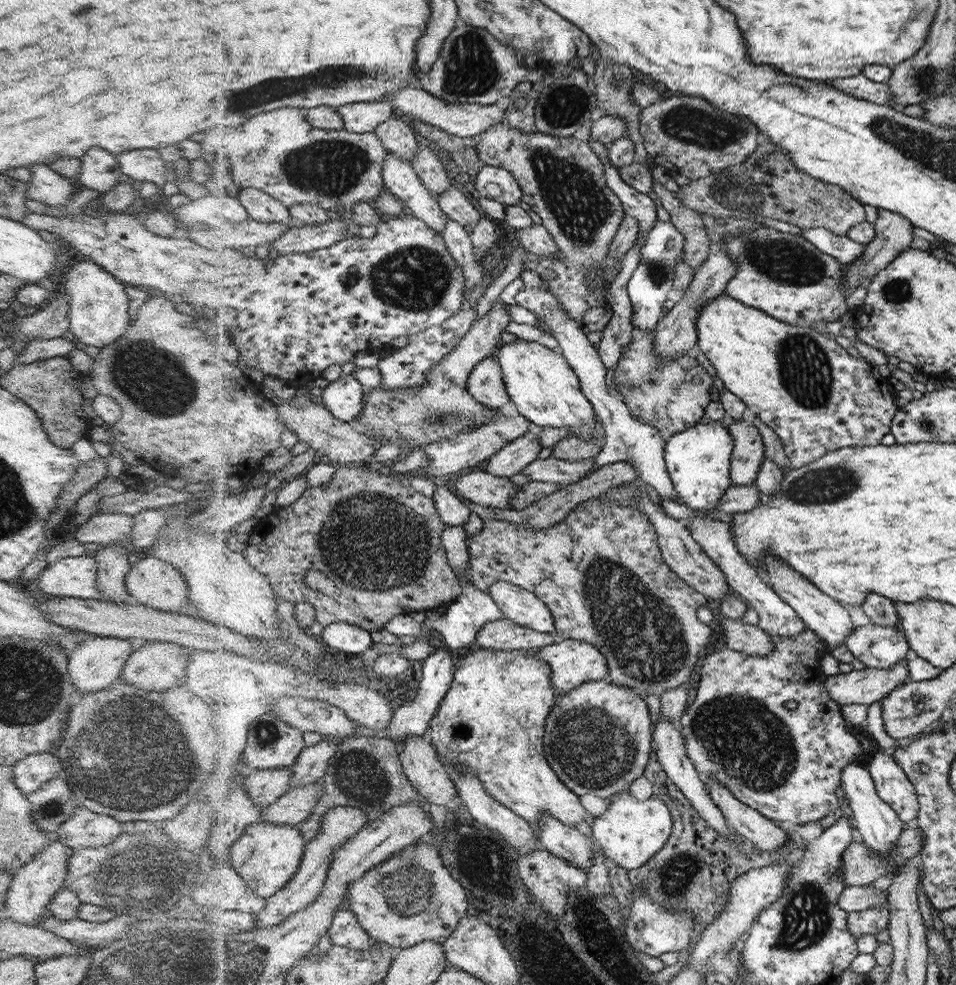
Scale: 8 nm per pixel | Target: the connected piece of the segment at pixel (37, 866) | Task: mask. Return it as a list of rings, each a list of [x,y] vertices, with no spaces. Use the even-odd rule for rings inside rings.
[[[52,837],[52,842],[22,865],[13,875],[12,883],[8,887],[4,904],[4,917],[20,924],[39,924],[48,913],[47,906],[52,897],[65,888],[65,878],[68,872],[68,852],[70,847],[63,845]]]

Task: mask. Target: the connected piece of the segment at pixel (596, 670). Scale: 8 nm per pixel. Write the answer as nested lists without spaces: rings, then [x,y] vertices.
[[[568,639],[531,650],[531,653],[532,656],[540,658],[542,662],[546,662],[550,666],[552,692],[556,692],[560,696],[580,687],[580,684],[607,679],[608,664],[604,653],[589,642]]]

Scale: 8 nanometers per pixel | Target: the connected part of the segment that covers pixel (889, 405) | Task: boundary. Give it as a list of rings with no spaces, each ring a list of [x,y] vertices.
[[[722,293],[702,308],[696,330],[699,337],[696,346],[715,368],[719,384],[744,401],[748,414],[757,415],[775,430],[791,468],[802,468],[840,448],[877,446],[882,436],[891,432],[896,402],[894,389],[886,388],[887,378],[813,327],[789,325]]]

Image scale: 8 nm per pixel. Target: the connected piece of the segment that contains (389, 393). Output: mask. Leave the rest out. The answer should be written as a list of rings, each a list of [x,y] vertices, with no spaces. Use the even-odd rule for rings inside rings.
[[[498,299],[486,316],[471,326],[460,346],[433,368],[429,383],[409,389],[386,389],[380,386],[367,393],[364,412],[358,418],[367,427],[367,435],[376,440],[407,440],[411,444],[427,447],[491,422],[501,412],[480,404],[468,392],[467,382],[472,369],[479,362],[495,355],[495,346],[501,340],[500,333],[504,332],[510,320],[512,317],[506,310],[505,302]]]

